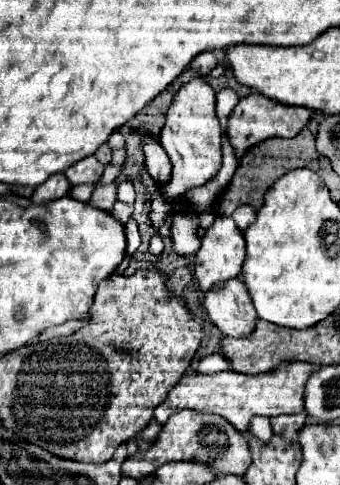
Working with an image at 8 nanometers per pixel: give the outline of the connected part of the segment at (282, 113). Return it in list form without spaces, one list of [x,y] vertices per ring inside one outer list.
[[[251,93],[235,105],[233,113],[229,115],[229,125],[227,125],[227,137],[231,145],[235,147],[235,155],[241,157],[251,145],[257,145],[259,141],[267,137],[295,137],[311,119],[311,109],[307,107],[289,107],[281,105],[277,101],[271,101],[259,93]]]

